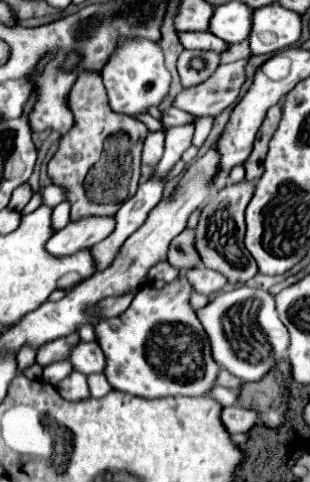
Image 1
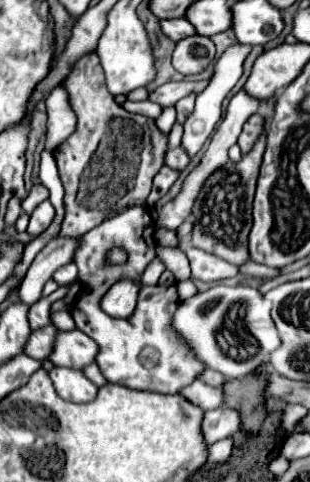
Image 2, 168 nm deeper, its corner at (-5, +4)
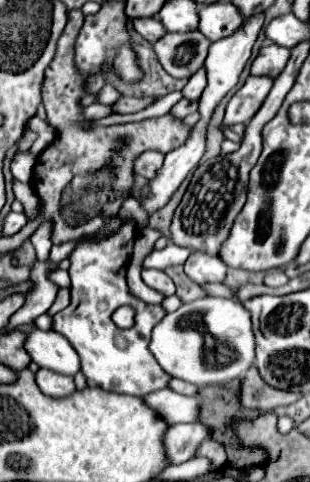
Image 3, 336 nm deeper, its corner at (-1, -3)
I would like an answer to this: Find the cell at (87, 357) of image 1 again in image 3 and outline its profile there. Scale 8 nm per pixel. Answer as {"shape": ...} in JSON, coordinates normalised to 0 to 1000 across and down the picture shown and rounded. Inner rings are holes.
{"shape":[[[106,685],[94,689],[94,701],[81,710],[81,722],[106,751],[119,751],[132,763],[242,780],[261,768],[261,747],[248,726],[177,685],[139,689]]]}

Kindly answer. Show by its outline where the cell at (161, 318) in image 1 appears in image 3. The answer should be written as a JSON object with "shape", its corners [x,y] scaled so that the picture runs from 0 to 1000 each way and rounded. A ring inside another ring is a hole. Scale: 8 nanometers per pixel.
{"shape":[[[410,452],[365,481],[365,490],[352,485],[352,490],[319,494],[319,498],[306,494],[306,498],[274,498],[261,506],[248,506],[248,515],[223,527],[229,631],[171,656],[171,685],[197,689],[229,710],[229,718],[248,726],[248,734],[261,739],[261,772],[274,776],[287,801],[319,801],[319,805],[352,809],[352,813],[423,817],[423,822],[461,826],[500,809],[539,805],[552,780],[513,759],[513,751],[500,747],[500,739],[481,726],[487,685],[532,656],[532,643],[519,631],[474,631],[474,627],[448,622],[442,614],[429,614],[416,602],[416,589],[410,589],[410,552],[423,544],[435,494],[442,494],[442,465],[423,452]],[[397,631],[416,631],[423,639],[435,639],[435,672],[416,685],[390,685],[358,668],[358,647]]]}

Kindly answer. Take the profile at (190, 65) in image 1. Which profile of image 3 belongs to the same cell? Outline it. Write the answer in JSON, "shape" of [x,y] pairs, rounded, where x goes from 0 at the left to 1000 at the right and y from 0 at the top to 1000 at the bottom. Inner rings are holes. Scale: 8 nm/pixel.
{"shape":[[[648,66],[539,71],[500,91],[506,120],[539,154],[558,162],[616,162],[642,141],[655,141],[674,83]]]}

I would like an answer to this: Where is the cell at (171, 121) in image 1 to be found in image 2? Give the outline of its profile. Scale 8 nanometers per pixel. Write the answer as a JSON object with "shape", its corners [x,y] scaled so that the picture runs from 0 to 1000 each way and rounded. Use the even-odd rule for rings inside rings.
{"shape":[[[390,210],[384,218],[397,226],[410,226],[410,230],[423,230],[423,234],[448,234],[448,239],[468,239],[468,243],[487,243],[487,247],[506,247],[519,239],[519,230],[526,230],[519,218],[487,214],[487,210],[448,210],[448,214],[435,214],[435,210]]]}

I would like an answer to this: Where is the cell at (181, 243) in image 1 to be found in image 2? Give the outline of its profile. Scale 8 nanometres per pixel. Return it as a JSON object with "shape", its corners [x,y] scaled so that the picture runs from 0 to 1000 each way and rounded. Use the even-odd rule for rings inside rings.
{"shape":[[[506,475],[500,492],[506,492],[513,508],[532,508],[532,512],[571,512],[577,508],[565,479],[545,479],[545,475]]]}

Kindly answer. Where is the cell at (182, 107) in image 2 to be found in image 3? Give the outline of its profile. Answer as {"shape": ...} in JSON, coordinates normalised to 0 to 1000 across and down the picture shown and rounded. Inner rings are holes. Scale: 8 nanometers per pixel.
{"shape":[[[648,141],[648,149],[629,149],[629,158],[603,170],[603,178],[590,183],[590,203],[610,207],[610,212],[635,212],[655,183],[668,174],[668,162],[661,162],[661,141]]]}

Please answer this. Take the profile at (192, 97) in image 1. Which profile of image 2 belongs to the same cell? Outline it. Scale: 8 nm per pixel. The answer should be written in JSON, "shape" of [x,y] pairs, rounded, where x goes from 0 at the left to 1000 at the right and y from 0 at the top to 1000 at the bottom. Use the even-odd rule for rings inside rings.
{"shape":[[[577,168],[577,172],[532,172],[481,193],[481,205],[494,214],[513,214],[526,222],[565,218],[597,193],[648,193],[661,185],[668,168]]]}

